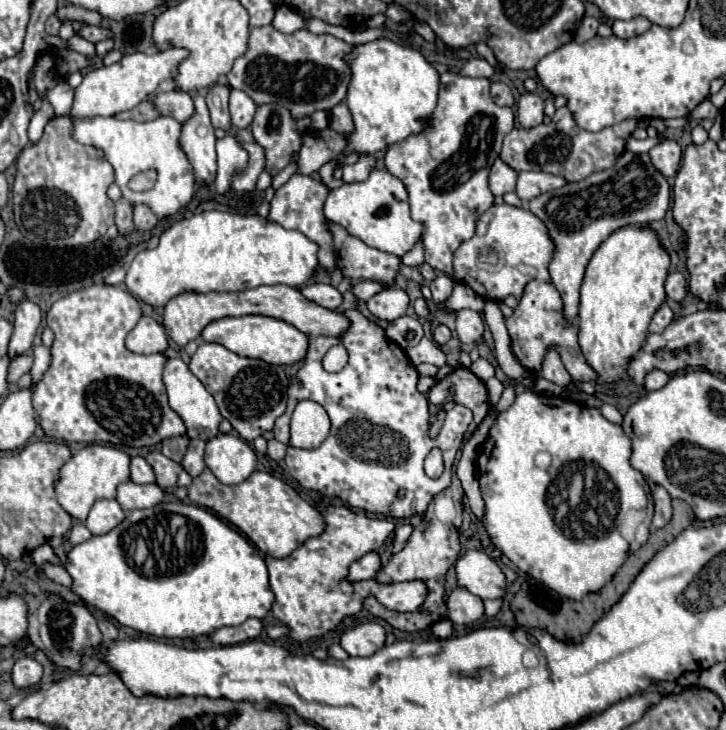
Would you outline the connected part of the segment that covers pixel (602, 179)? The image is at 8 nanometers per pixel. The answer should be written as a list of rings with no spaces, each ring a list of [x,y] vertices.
[[[625,151],[617,161],[619,167],[593,173],[583,181],[569,183],[561,189],[543,193],[529,201],[529,211],[543,221],[555,245],[555,251],[547,269],[549,269],[551,281],[561,293],[563,317],[567,317],[567,321],[571,323],[577,321],[579,287],[583,281],[585,267],[591,255],[595,253],[595,249],[617,229],[623,229],[627,225],[637,225],[637,223],[663,221],[667,215],[667,209],[671,203],[669,183],[655,167],[651,167],[649,159],[643,159],[643,157],[645,155],[631,157],[631,151]]]

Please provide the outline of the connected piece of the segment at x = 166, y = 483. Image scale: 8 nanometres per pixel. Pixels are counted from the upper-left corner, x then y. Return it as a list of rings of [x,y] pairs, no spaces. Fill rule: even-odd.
[[[149,451],[145,461],[155,469],[157,475],[157,485],[161,489],[171,489],[177,483],[177,475],[181,473],[181,465],[171,461],[169,457],[165,457],[161,451]]]

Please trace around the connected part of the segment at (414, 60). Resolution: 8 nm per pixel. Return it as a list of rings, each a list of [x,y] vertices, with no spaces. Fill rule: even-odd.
[[[389,39],[355,45],[351,57],[351,83],[347,91],[347,107],[353,117],[353,131],[347,137],[347,147],[341,151],[335,169],[351,153],[373,155],[393,143],[401,143],[411,135],[425,131],[427,119],[433,115],[439,91],[439,71],[425,57]]]

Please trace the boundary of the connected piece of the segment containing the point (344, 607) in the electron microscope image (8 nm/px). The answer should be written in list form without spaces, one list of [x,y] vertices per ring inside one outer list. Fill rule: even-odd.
[[[315,501],[315,509],[323,515],[325,531],[319,537],[307,539],[289,557],[275,559],[265,555],[269,569],[269,589],[275,595],[273,617],[279,619],[287,629],[287,637],[305,643],[313,637],[321,637],[333,631],[345,617],[361,611],[365,597],[375,597],[381,605],[391,605],[391,611],[419,611],[427,599],[425,581],[407,583],[379,583],[369,579],[353,583],[347,579],[349,565],[369,551],[377,551],[387,535],[393,533],[393,523],[367,513],[353,511],[343,505],[327,505]]]

